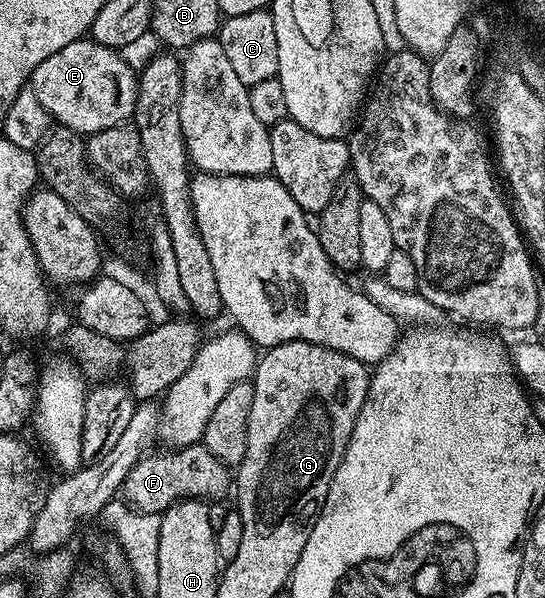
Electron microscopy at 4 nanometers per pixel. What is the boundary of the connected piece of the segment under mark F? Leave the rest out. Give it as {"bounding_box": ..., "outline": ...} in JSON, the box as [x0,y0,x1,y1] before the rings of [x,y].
{"bounding_box":[120,443,231,515],"outline":[[[201,443],[186,445],[182,449],[171,448],[169,451],[162,452],[166,453],[147,452],[128,471],[120,490],[121,496],[127,505],[139,509],[142,513],[157,513],[161,515],[179,499],[222,499],[222,496],[226,493],[226,488],[229,485],[231,488],[231,470],[220,459],[216,459],[216,455],[212,455],[205,445]]]}

